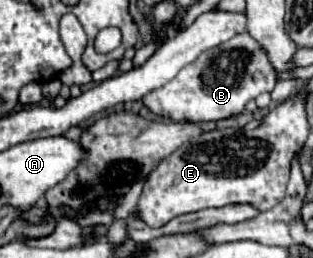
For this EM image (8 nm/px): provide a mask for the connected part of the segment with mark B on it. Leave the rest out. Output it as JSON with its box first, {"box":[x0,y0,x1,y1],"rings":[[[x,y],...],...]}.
{"box":[141,33,279,123],"rings":[[[239,33],[215,49],[203,51],[191,65],[185,65],[175,79],[161,89],[147,93],[141,101],[157,117],[189,123],[215,123],[237,117],[245,105],[261,93],[271,93],[279,73],[271,65],[267,51],[249,35]]]}

